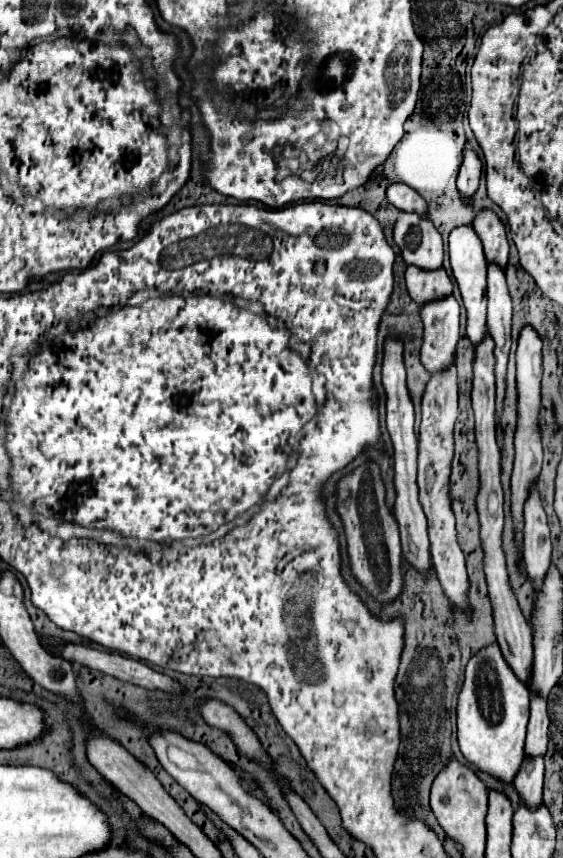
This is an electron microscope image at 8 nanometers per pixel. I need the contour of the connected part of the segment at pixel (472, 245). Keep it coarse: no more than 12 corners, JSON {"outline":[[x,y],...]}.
{"outline":[[468,224],[448,236],[468,338],[486,326],[486,256]]}

